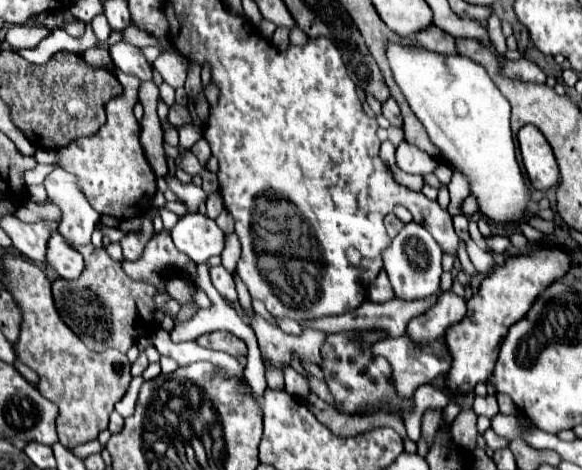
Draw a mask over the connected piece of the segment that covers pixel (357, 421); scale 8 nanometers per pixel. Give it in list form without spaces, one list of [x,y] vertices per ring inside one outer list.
[[[314,393],[308,397],[306,403],[308,403],[308,407],[312,409],[312,413],[335,435],[350,437],[358,435],[358,433],[365,433],[376,427],[388,426],[393,428],[402,439],[408,438],[403,420],[388,412],[383,411],[383,414],[364,416],[347,416],[337,412],[334,407],[330,407],[328,403],[324,403],[322,399],[318,399]]]

